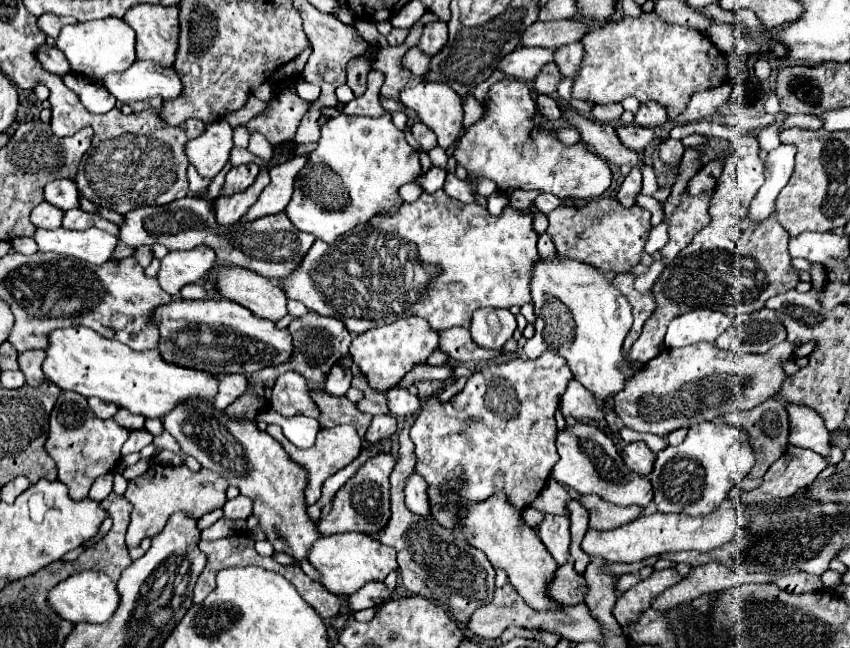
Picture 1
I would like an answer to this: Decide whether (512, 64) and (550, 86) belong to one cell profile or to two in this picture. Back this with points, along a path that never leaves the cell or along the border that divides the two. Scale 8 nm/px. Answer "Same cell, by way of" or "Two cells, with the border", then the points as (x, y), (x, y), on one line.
Two cells, with the border (530, 84), (537, 76), (537, 73), (543, 68), (543, 65), (554, 61)

